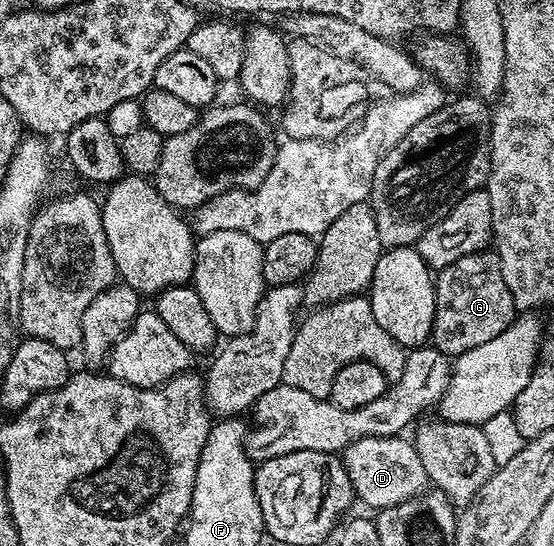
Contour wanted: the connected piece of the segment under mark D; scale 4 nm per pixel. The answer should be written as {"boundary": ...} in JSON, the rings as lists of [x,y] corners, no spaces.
{"boundary":[[[403,435],[358,438],[358,442],[349,444],[342,453],[355,499],[371,510],[401,504],[429,487],[430,481],[422,466],[422,458],[418,458],[415,443],[404,439]]]}

